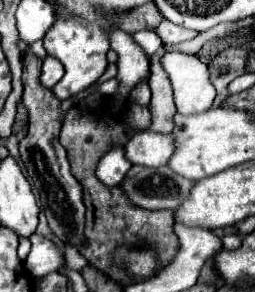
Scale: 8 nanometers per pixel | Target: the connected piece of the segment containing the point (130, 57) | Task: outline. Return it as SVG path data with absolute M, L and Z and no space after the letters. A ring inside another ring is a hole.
M120 28L106 30L110 48L118 54L118 80L120 80L120 94L128 96L130 90L148 76L150 62L144 50Z

